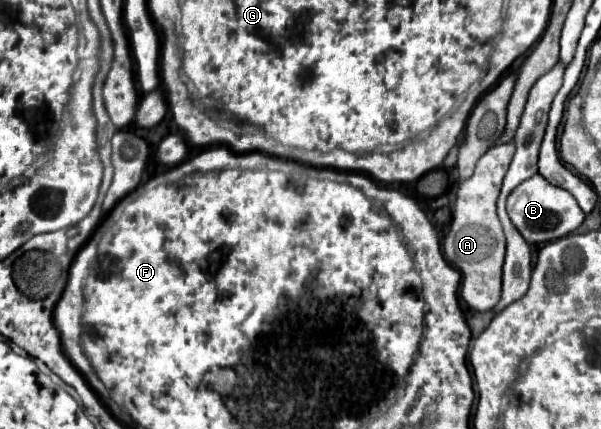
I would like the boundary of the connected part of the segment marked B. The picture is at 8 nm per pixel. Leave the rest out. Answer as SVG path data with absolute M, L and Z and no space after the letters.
M534 175L518 185L518 189L510 193L506 207L510 221L528 243L546 243L550 239L560 239L576 231L584 221L584 213L582 209L578 209L574 197L570 197L570 193L566 193L564 189L548 185L542 175Z

